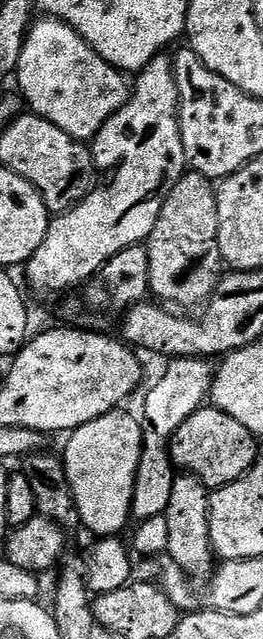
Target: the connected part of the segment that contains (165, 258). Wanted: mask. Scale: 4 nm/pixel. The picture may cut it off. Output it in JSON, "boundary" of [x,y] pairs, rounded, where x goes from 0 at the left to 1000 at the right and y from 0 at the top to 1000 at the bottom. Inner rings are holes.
{"boundary":[[[738,266],[700,269],[673,291],[658,291],[612,341],[597,341],[597,354],[582,354],[582,366],[551,379],[567,397],[567,457],[593,471],[768,477],[817,462],[856,419],[840,391],[821,385],[833,374],[821,299],[806,283]]]}

